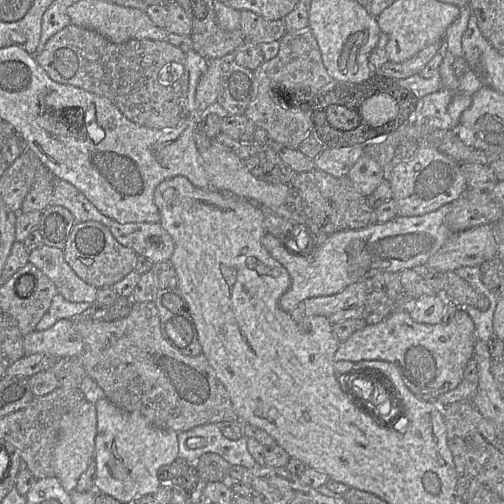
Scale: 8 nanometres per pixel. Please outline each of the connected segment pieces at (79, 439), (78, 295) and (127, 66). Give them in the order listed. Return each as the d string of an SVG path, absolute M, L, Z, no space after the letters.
M83 400L74 409L65 414L60 422L58 440L52 456L53 475L59 480L63 489L71 493L77 482L94 460L95 437L97 433L97 414L93 403Z
M43 245L32 250L28 260L54 283L66 300L96 303L98 289L76 275L66 262L62 249Z
M69 24L46 42L44 50L35 60L51 80L76 86L108 99L127 119L138 125L154 129L173 128L189 114L189 70L186 54L166 40L131 39L116 44L94 30Z

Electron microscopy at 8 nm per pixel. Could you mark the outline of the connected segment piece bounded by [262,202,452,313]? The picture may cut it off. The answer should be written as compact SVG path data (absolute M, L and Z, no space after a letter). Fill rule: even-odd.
M452 202L436 211L413 217L399 217L386 223L373 223L359 230L335 232L312 251L302 250L299 244L290 245L269 233L262 238L268 253L289 272L291 284L280 297L280 308L290 313L300 302L313 297L330 296L347 286L368 280L381 272L398 273L420 268L426 264L452 236L445 225L445 217L452 210Z

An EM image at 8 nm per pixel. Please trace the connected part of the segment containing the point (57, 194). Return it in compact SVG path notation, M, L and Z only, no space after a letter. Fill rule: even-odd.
M54 178L54 191L49 205L68 209L76 223L98 221L108 228L111 225L111 218L103 215L76 187L59 178Z

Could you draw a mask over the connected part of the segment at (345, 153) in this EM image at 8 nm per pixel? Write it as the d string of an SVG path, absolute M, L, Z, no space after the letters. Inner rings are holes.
M364 146L326 148L314 159L315 169L337 178L347 176L363 153Z

